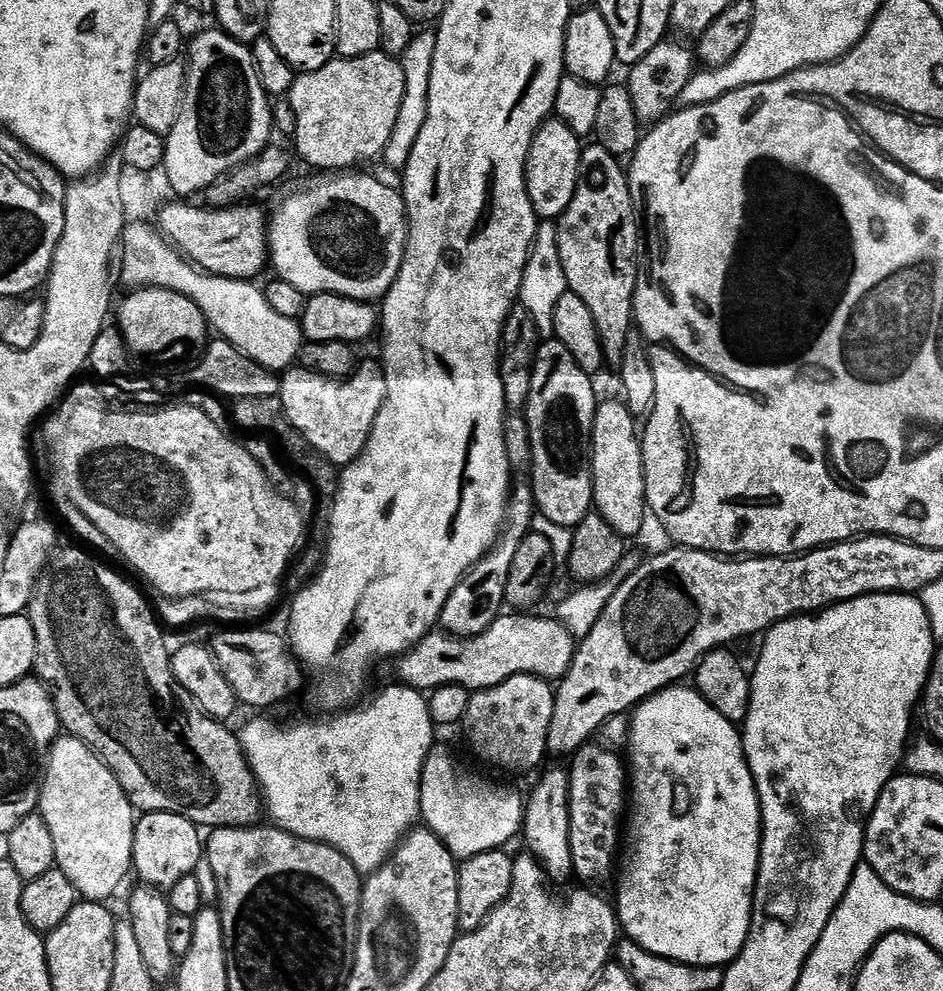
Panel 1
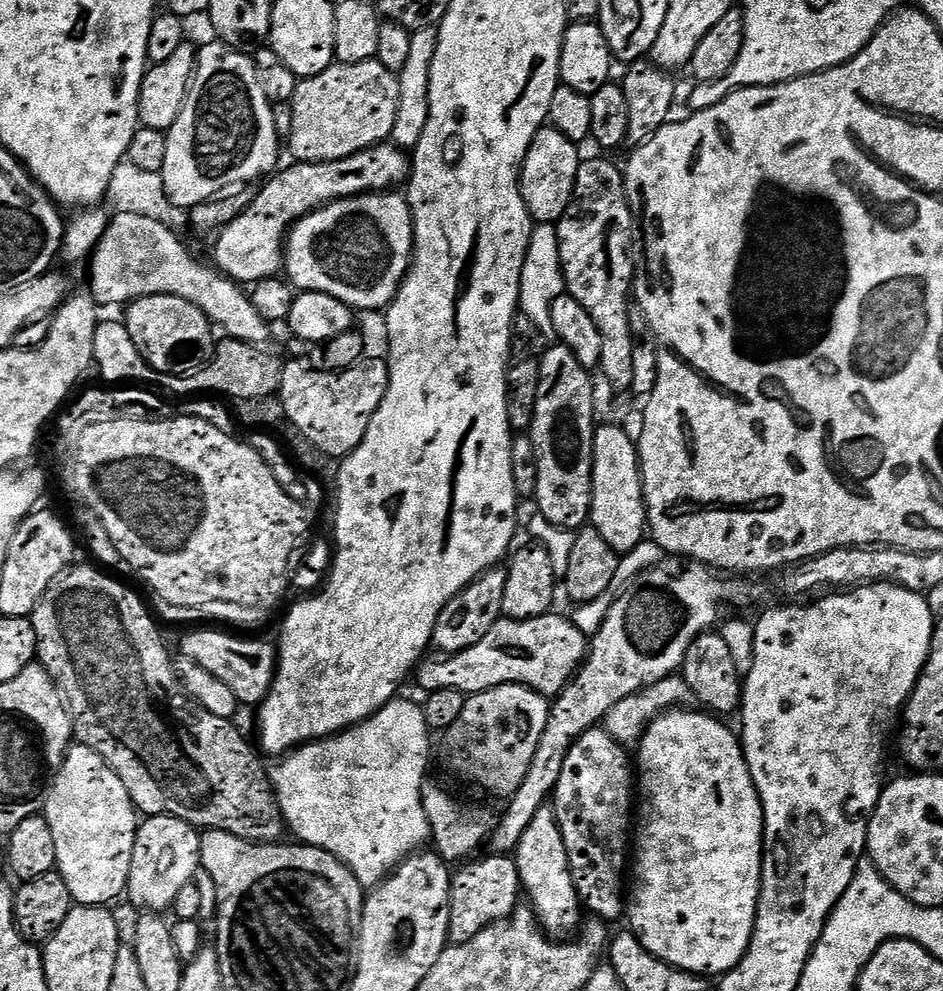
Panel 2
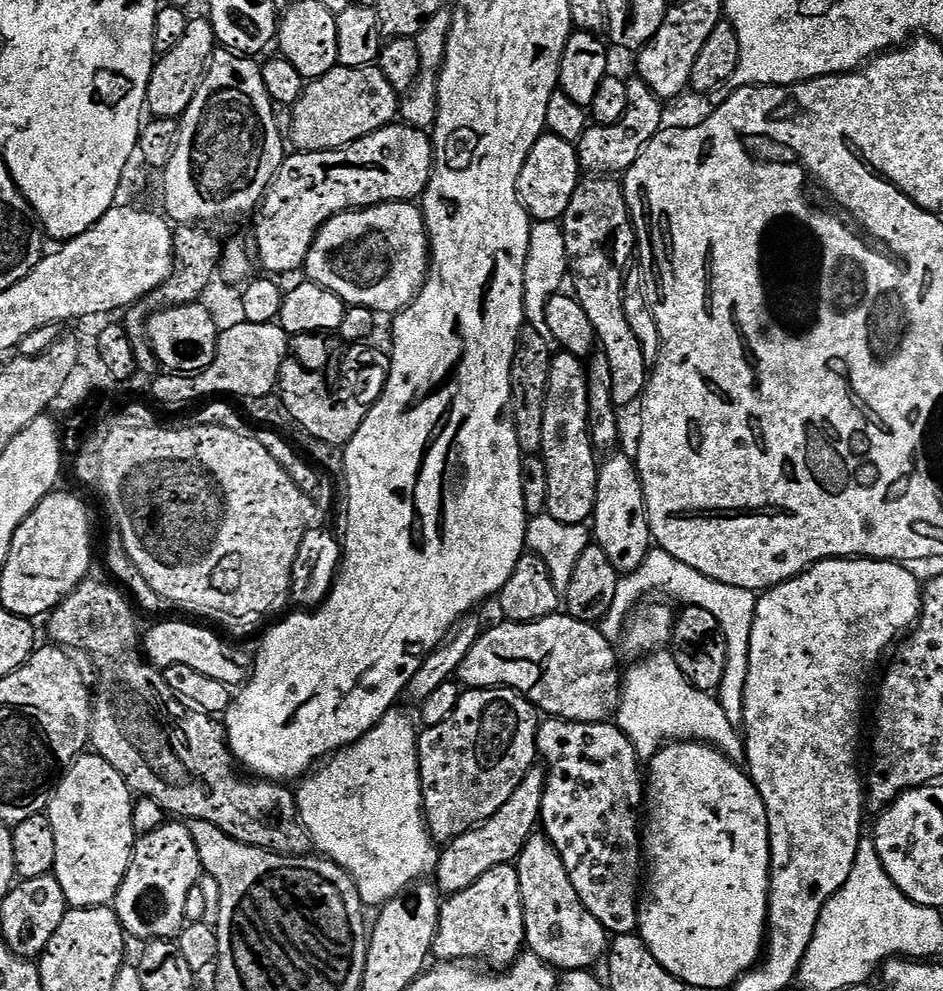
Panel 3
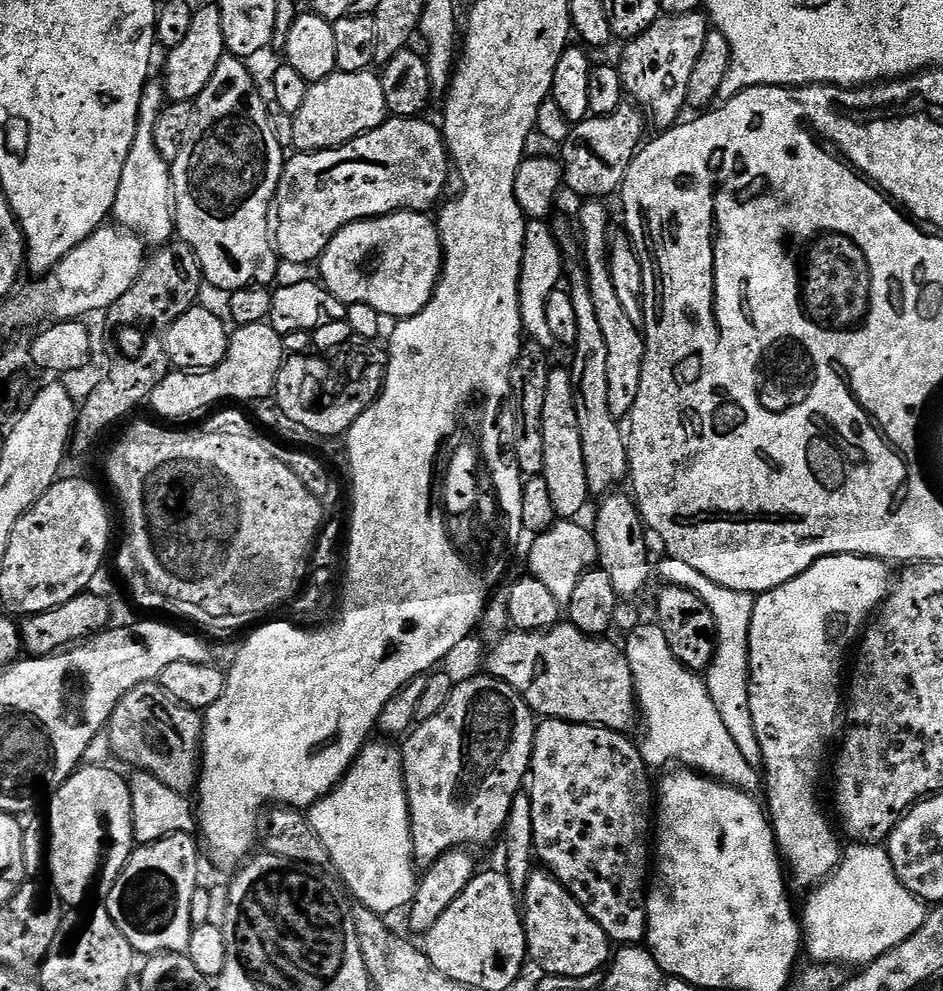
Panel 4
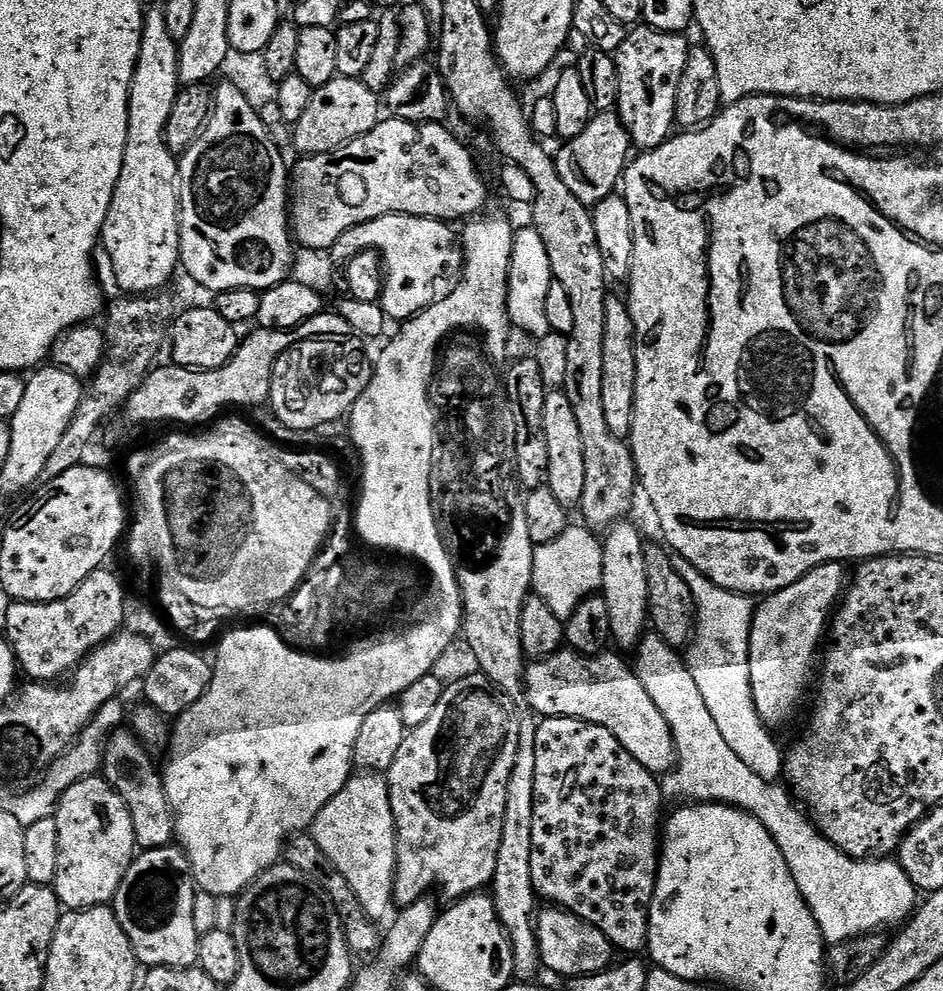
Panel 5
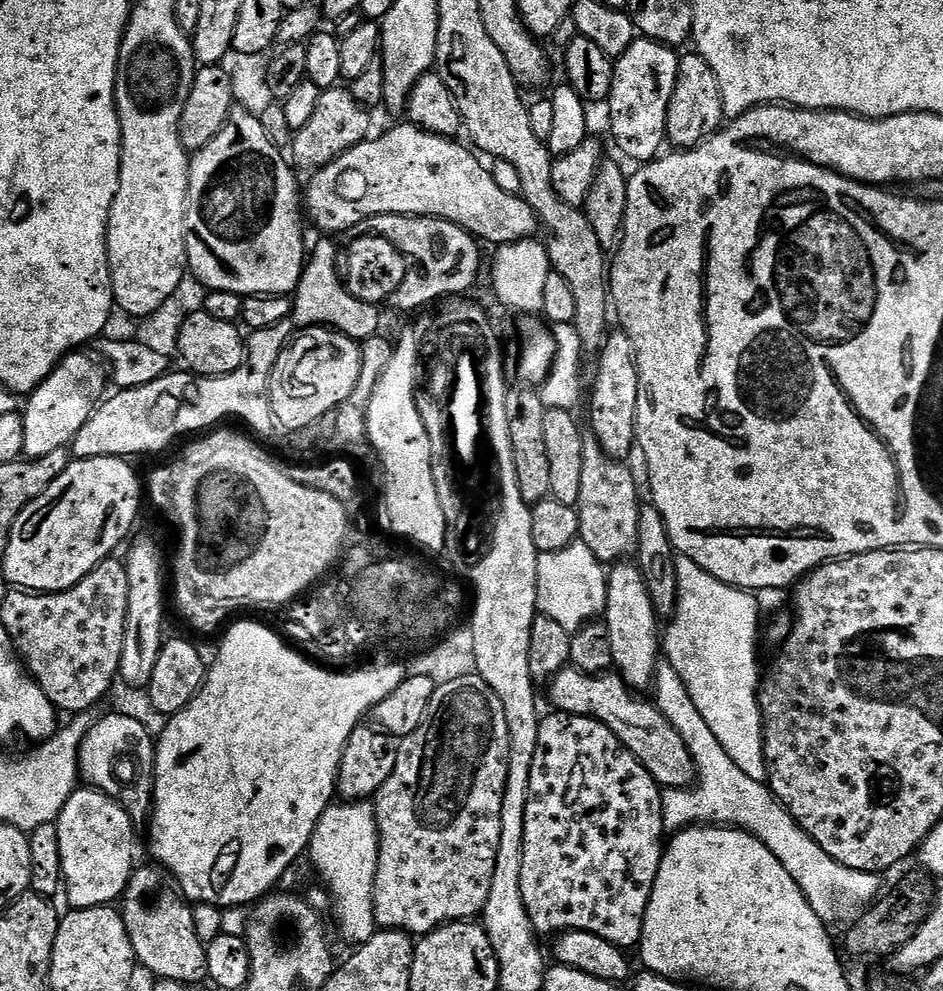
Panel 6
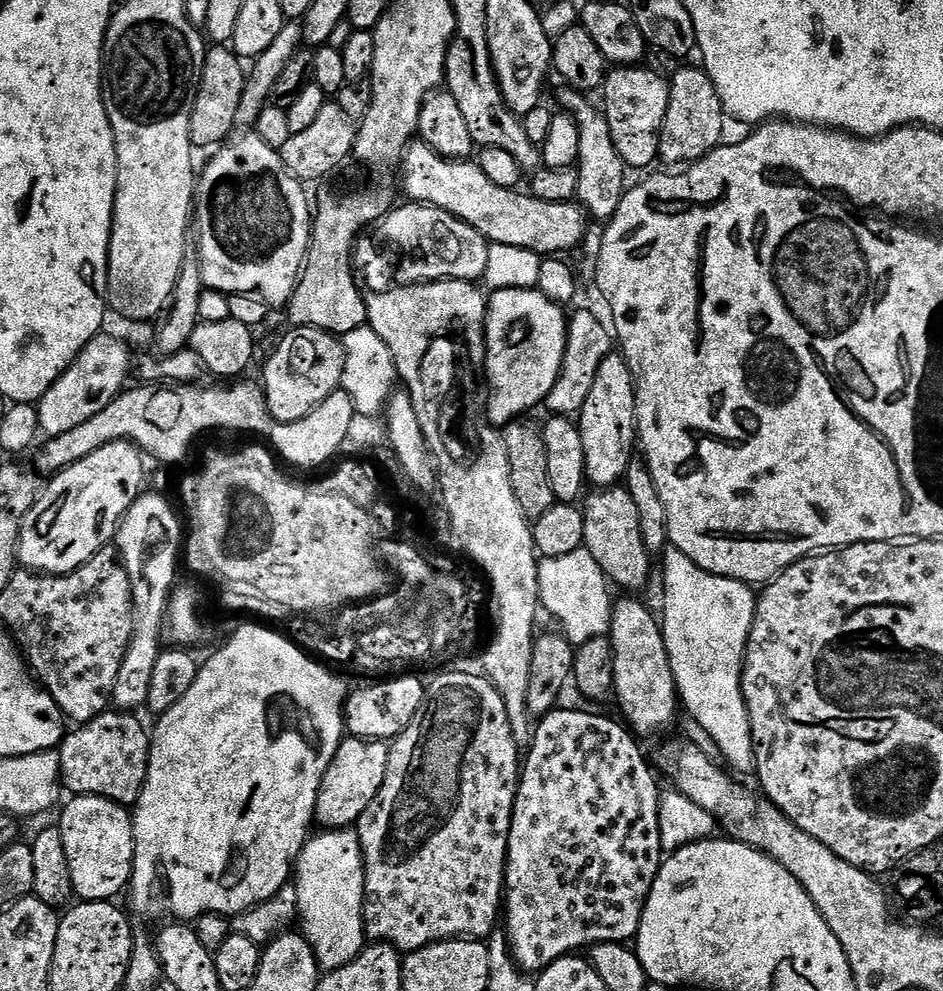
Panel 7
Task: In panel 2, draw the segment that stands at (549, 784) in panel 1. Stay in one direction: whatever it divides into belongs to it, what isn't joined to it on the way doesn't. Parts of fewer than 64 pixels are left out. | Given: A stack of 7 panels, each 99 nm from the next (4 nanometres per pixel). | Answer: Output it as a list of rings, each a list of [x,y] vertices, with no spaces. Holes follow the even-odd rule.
[[[542,807],[538,810],[538,814],[534,814],[530,826],[526,826],[526,834],[522,834],[518,842],[514,859],[523,891],[527,899],[528,896],[532,899],[530,907],[536,913],[540,927],[553,938],[571,937],[573,935],[571,932],[576,927],[576,931],[581,927],[582,905],[580,895],[576,893],[570,870],[570,858],[566,854],[566,842],[562,842],[562,830],[554,807]]]

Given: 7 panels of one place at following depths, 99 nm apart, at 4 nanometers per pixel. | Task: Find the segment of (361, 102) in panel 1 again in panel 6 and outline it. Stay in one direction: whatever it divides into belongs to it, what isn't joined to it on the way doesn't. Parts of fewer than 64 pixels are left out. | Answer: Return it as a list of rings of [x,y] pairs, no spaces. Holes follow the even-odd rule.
[[[344,86],[326,88],[321,91],[317,104],[306,126],[294,132],[290,145],[290,160],[297,169],[319,170],[334,162],[346,150],[369,139],[373,131],[369,109],[360,105]]]

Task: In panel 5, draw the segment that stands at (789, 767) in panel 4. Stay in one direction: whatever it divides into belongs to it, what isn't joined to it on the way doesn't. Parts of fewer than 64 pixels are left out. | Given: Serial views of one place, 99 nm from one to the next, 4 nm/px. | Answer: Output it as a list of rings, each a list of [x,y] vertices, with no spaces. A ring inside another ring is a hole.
[[[840,562],[819,564],[809,570],[804,577],[782,590],[765,595],[761,604],[755,605],[750,630],[750,686],[754,694],[754,706],[769,729],[777,730],[796,712],[804,691],[808,688],[808,679],[812,676],[812,663],[816,660],[816,651],[820,648],[820,639],[825,639],[826,629],[834,615],[834,609],[842,599],[846,588],[845,565]]]

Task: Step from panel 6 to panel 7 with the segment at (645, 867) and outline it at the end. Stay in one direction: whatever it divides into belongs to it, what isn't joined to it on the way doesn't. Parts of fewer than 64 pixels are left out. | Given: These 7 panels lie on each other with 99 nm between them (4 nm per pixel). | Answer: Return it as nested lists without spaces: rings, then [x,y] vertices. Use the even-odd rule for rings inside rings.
[[[563,708],[549,712],[535,725],[530,747],[527,749],[528,756],[526,752],[522,760],[520,782],[516,786],[516,804],[512,808],[512,825],[508,835],[508,866],[504,870],[502,901],[506,916],[508,912],[506,935],[516,965],[529,974],[543,972],[556,960],[579,953],[579,948],[588,950],[593,944],[624,944],[635,941],[648,895],[662,863],[658,834],[658,802],[662,792],[661,789],[656,789],[657,777],[636,745],[637,737],[623,723],[615,724],[608,716],[595,716],[592,712],[575,712],[572,708]]]

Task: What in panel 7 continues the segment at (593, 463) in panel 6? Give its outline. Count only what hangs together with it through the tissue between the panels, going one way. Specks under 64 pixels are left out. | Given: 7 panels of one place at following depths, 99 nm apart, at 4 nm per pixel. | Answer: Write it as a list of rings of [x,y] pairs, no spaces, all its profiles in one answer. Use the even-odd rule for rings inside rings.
[[[613,486],[591,493],[593,496],[582,504],[585,522],[583,547],[594,554],[594,562],[602,566],[605,576],[613,585],[629,588],[629,593],[636,594],[639,588],[648,584],[648,575],[652,572],[650,553],[642,542],[642,528],[638,526],[638,506],[630,498],[627,487]]]

